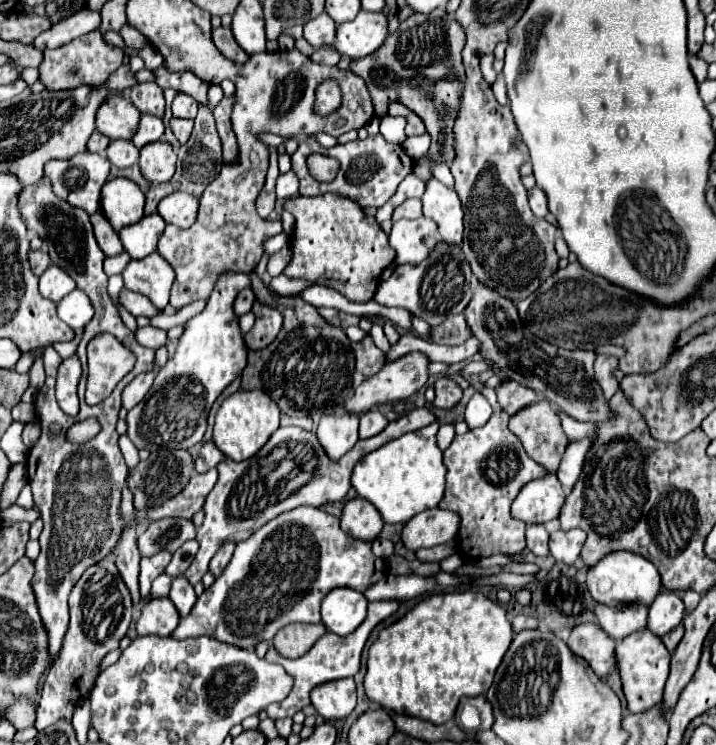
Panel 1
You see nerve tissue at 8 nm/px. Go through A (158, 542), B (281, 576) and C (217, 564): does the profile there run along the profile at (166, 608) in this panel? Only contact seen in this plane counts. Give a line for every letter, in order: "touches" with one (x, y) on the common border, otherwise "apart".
A: apart
B: touches (176, 626)
C: apart

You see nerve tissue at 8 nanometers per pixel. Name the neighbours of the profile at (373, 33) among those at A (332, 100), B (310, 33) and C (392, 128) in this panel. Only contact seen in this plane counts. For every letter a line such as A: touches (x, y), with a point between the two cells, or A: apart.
A: apart
B: touches (335, 34)
C: apart

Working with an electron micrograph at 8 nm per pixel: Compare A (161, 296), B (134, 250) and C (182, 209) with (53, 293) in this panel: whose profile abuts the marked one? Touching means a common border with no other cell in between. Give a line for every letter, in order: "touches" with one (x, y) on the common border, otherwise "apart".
A: apart
B: apart
C: apart

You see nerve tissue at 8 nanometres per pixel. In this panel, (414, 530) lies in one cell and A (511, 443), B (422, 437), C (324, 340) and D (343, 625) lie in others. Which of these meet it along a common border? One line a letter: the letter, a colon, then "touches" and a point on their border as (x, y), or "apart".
A: touches (458, 519)
B: touches (419, 512)
C: apart
D: apart

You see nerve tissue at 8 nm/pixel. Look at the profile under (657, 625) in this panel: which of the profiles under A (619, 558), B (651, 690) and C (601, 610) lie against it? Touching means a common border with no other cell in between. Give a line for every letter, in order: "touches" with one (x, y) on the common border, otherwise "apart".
A: touches (654, 598)
B: touches (654, 632)
C: touches (646, 617)

